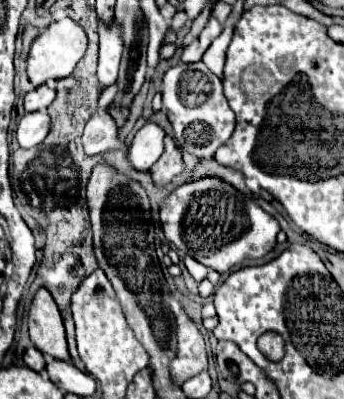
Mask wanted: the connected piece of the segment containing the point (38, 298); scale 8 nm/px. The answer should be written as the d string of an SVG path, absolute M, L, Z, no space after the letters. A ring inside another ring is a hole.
M38 289L38 293L32 299L28 329L30 329L32 343L44 355L50 355L60 361L70 361L64 323L62 323L56 301L46 289Z

